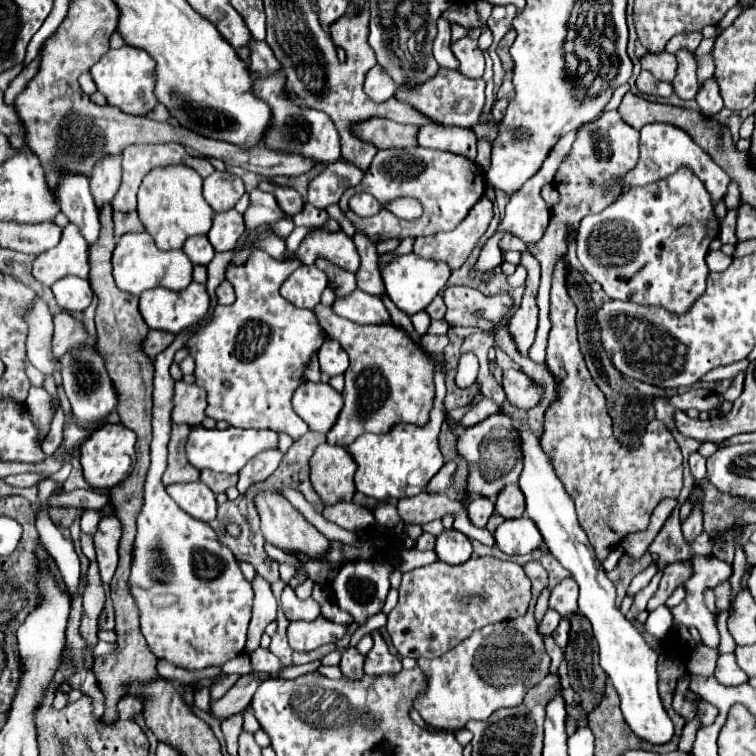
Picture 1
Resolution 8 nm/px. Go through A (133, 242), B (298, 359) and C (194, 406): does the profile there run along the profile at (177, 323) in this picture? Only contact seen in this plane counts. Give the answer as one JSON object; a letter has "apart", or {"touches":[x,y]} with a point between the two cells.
{"A":{"touches":[166,288]},"B":{"touches":[197,324]},"C":"apart"}

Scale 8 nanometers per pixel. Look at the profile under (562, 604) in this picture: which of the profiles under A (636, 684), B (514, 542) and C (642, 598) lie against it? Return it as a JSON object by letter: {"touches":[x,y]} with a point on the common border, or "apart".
{"A":{"touches":[577,591]},"B":"apart","C":"apart"}

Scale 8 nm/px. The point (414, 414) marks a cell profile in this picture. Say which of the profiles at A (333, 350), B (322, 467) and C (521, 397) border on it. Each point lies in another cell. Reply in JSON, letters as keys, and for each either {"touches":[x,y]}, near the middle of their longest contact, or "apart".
{"A":{"touches":[343,348]},"B":{"touches":[335,445]},"C":"apart"}

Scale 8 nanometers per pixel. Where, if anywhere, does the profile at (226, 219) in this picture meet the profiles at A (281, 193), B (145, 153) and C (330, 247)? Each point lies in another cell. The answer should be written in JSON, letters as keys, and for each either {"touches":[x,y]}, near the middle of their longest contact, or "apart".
{"A":"apart","B":"apart","C":"apart"}

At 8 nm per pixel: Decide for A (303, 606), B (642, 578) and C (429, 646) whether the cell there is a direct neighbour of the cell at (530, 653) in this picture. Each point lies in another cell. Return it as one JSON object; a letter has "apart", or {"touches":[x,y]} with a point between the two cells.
{"A":"apart","B":"apart","C":{"touches":[489,623]}}

